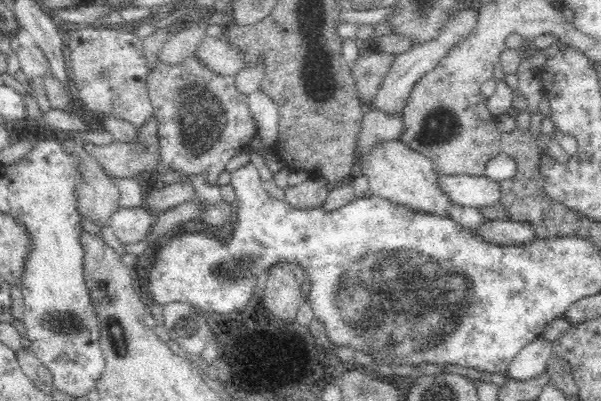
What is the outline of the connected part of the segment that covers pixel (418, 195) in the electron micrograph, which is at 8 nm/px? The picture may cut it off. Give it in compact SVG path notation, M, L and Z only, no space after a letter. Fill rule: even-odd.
M398 139L371 145L371 151L361 158L358 172L368 178L369 195L388 199L413 211L449 218L449 207L453 202L440 191L440 175L435 172L431 159L409 149Z

